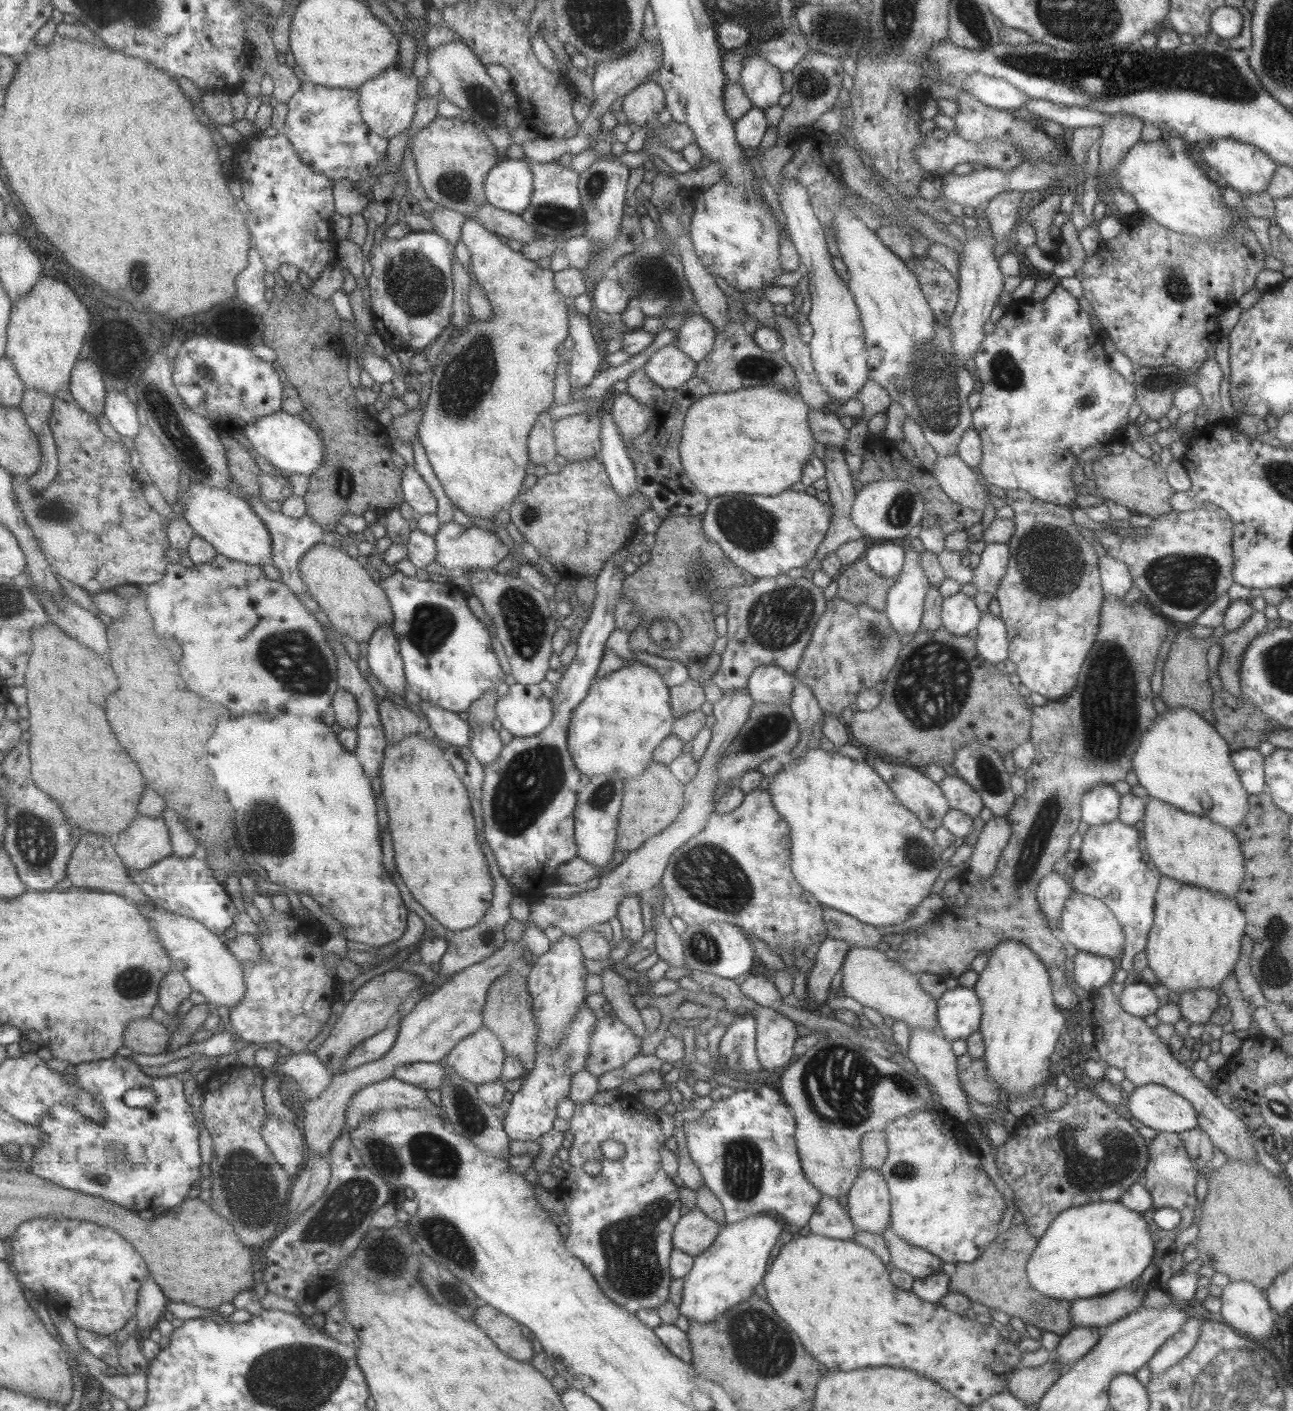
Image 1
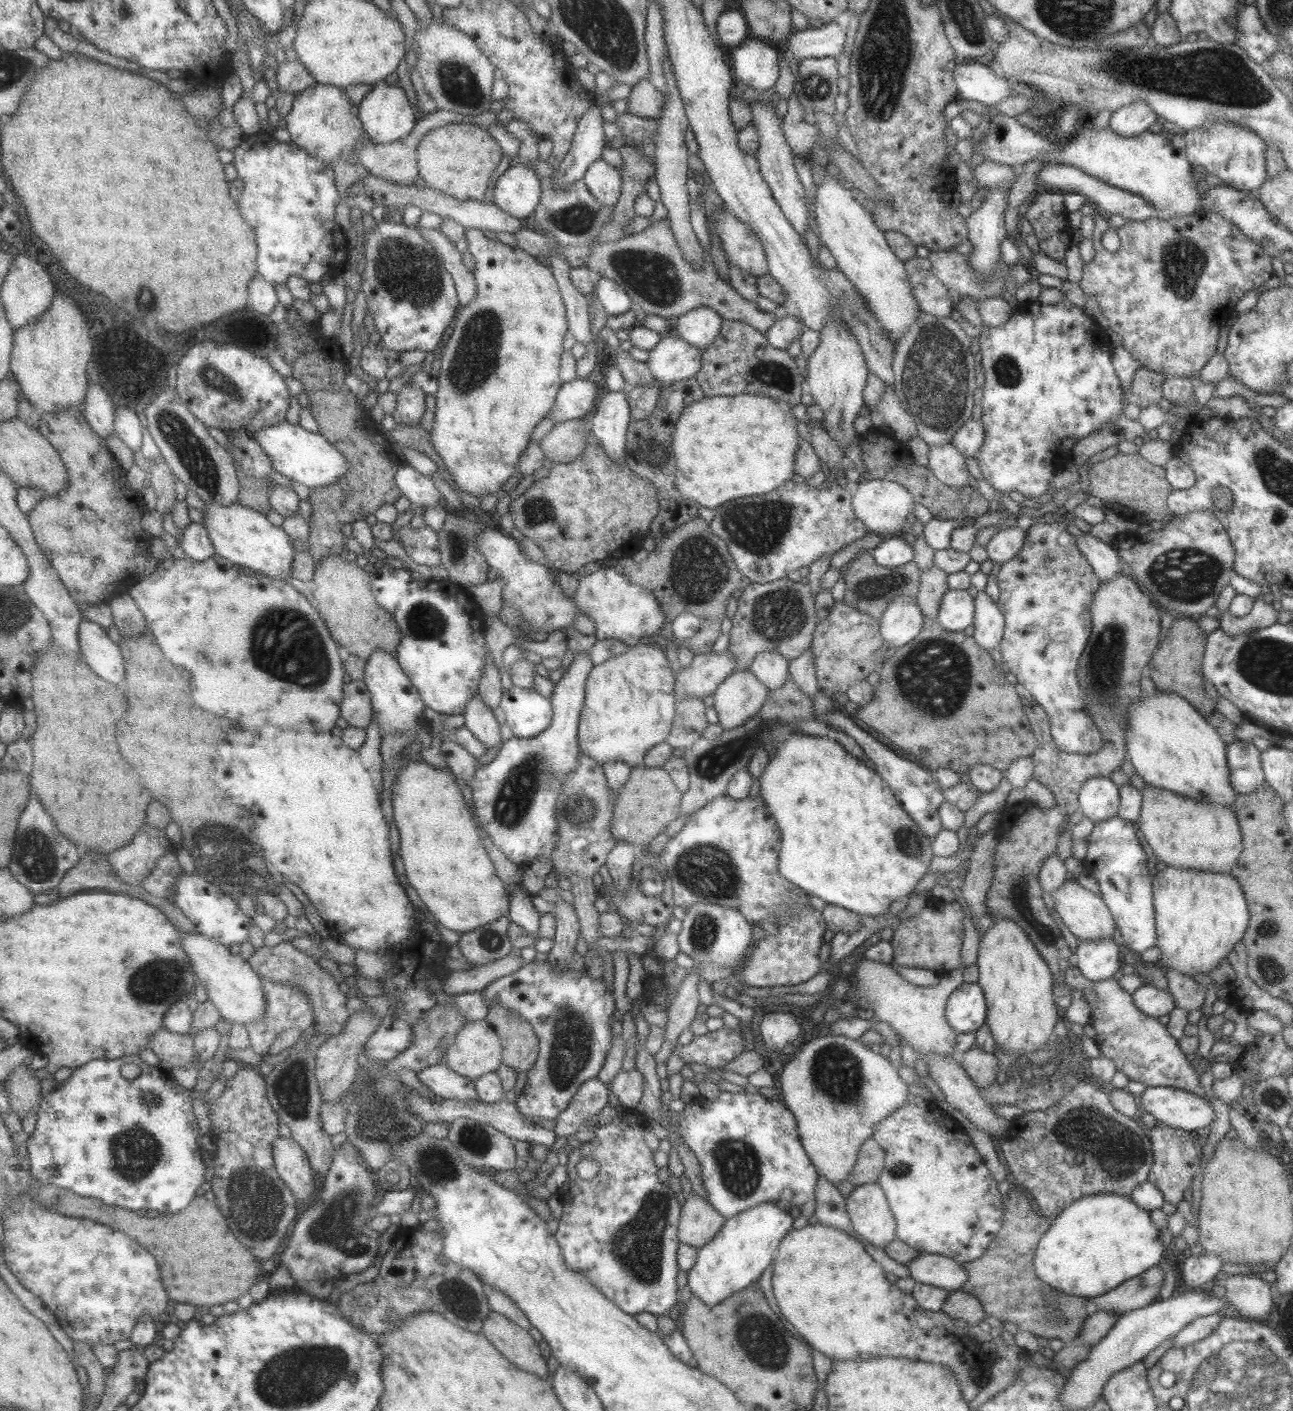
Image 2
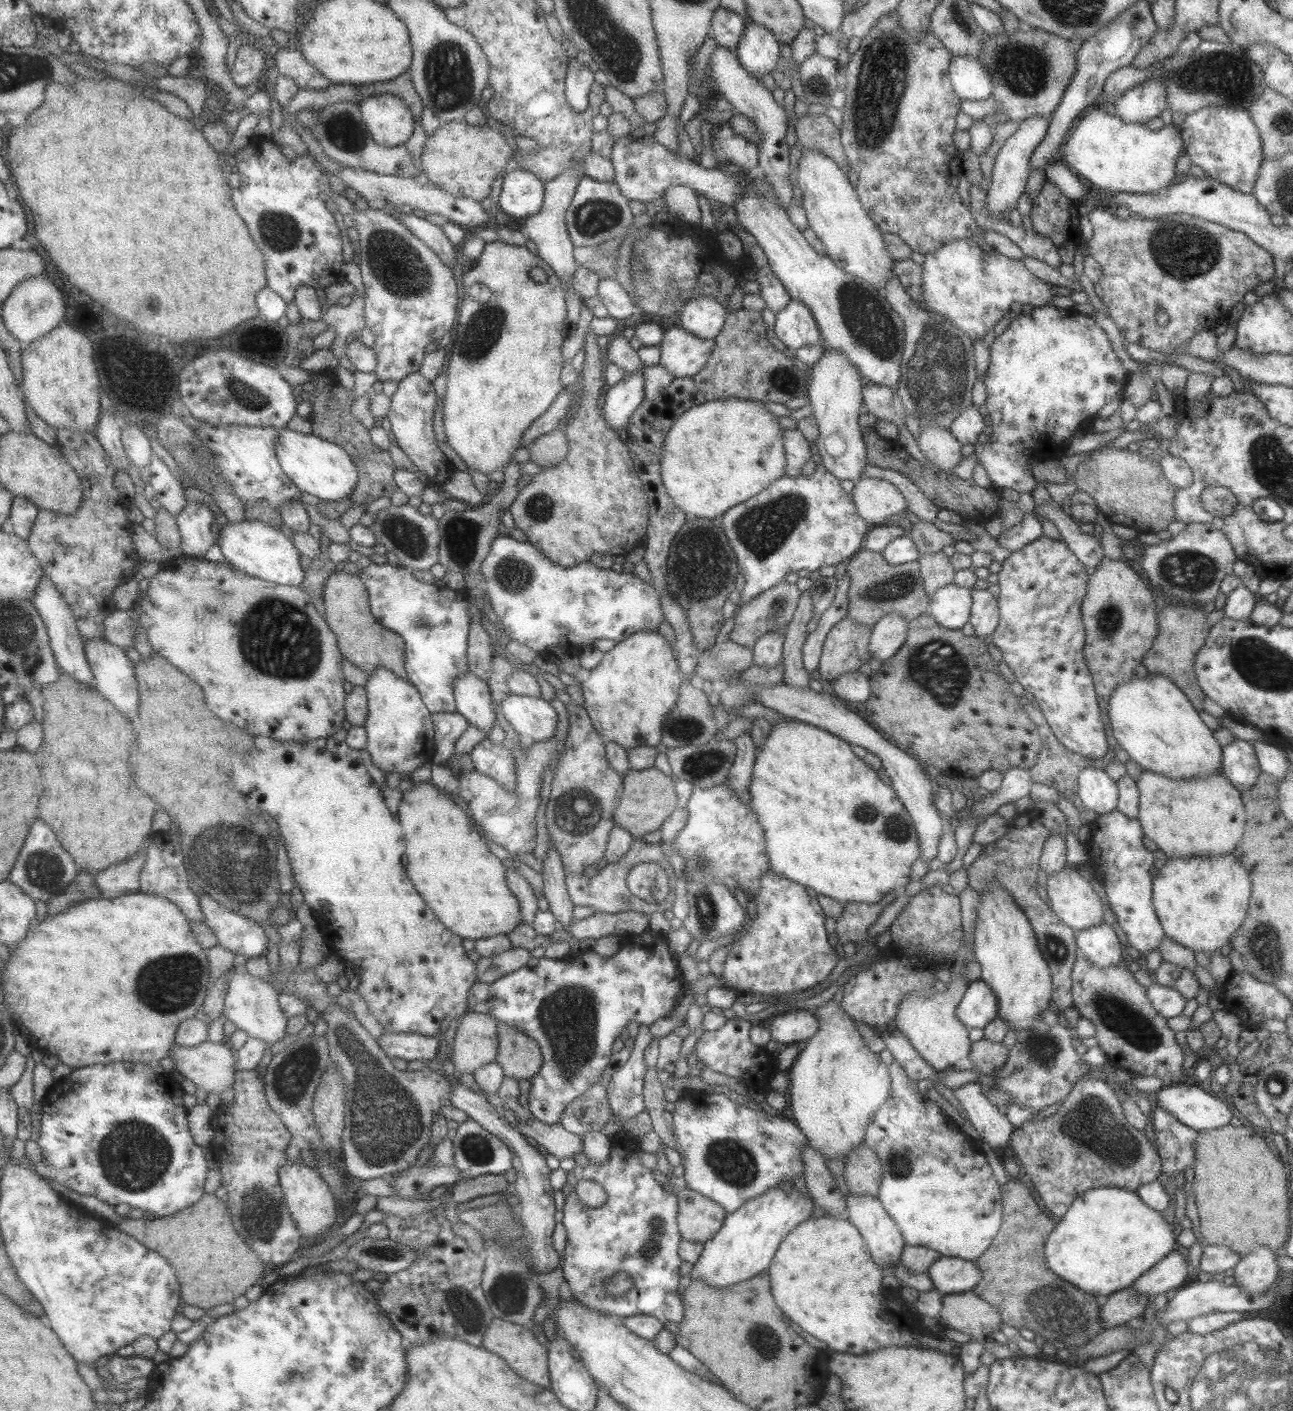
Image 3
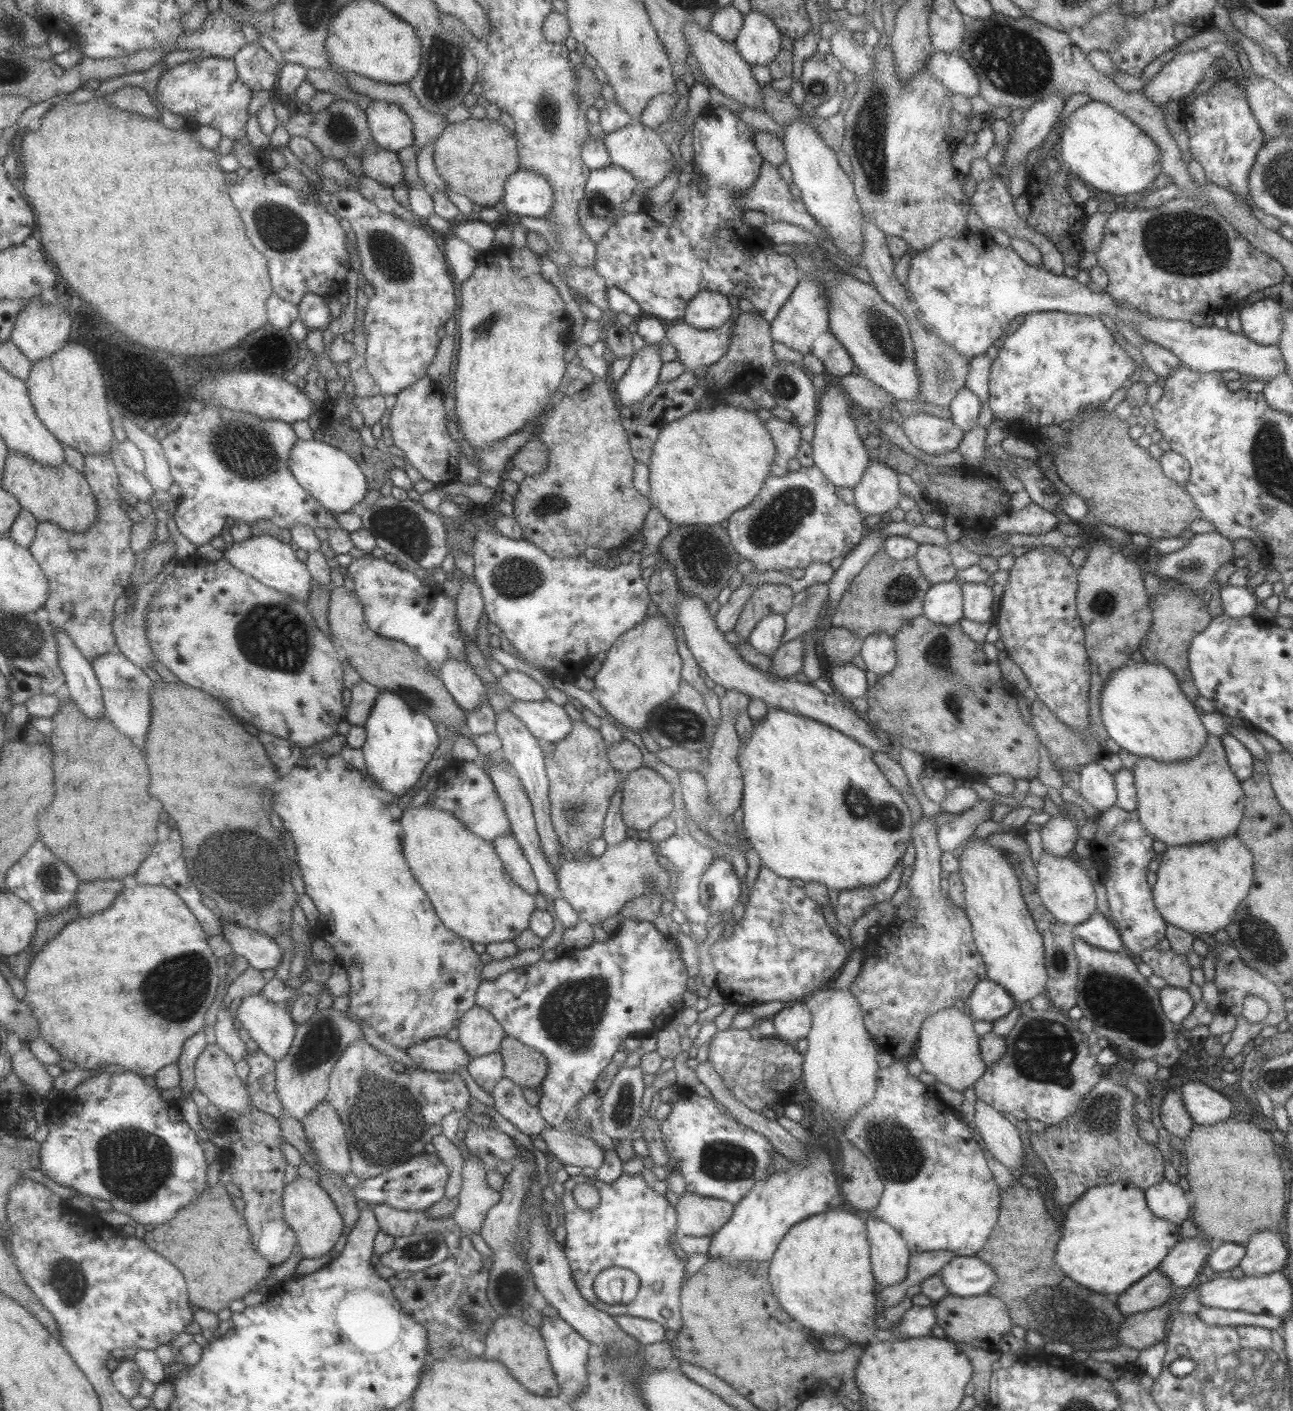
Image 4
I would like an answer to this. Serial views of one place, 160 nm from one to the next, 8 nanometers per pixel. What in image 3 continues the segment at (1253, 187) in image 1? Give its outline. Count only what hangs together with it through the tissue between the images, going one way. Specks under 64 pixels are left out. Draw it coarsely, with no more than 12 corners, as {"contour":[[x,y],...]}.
{"contour":[[1248,109],[1185,115],[1183,152],[1206,177],[1251,193],[1264,160]]}

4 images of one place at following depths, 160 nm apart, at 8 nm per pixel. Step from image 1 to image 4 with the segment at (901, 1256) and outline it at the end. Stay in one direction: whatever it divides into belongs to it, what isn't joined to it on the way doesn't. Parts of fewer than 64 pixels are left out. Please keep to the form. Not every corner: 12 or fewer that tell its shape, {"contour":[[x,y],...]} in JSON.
{"contour":[[955,1255],[939,1275],[948,1293],[985,1294],[997,1282],[975,1256]]}

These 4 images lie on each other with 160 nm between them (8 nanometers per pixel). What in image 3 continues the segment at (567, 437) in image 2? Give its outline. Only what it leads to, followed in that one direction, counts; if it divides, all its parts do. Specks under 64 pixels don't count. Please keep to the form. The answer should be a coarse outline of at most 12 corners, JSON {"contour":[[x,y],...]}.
{"contour":[[566,433],[542,434],[527,447],[529,462],[542,468],[565,459]]}

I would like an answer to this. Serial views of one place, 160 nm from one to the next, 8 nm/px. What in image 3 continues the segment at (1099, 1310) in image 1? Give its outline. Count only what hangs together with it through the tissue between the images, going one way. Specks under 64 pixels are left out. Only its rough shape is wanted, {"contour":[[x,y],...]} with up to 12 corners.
{"contour":[[1172,1250],[1128,1288],[1154,1297],[1181,1287],[1187,1260]]}

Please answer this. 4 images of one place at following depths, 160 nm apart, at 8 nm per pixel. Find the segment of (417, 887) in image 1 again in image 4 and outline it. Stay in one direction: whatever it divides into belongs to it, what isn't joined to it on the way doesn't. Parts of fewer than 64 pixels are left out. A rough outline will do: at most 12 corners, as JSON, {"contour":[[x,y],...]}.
{"contour":[[427,800],[402,853],[439,920],[477,944],[529,926],[535,896],[489,841]]}

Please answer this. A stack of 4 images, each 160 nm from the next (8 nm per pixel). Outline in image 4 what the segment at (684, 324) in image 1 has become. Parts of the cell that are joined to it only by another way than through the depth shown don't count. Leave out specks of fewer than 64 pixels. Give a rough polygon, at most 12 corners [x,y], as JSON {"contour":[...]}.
{"contour":[[700,290],[687,304],[683,323],[699,330],[727,323],[727,295]]}

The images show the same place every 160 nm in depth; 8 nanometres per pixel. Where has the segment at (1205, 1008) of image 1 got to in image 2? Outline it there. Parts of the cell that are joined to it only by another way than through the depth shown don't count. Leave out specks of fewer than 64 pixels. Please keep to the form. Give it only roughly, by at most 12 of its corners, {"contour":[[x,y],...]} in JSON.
{"contour":[[1166,969],[1174,1006],[1187,1012],[1204,1003],[1206,987]]}

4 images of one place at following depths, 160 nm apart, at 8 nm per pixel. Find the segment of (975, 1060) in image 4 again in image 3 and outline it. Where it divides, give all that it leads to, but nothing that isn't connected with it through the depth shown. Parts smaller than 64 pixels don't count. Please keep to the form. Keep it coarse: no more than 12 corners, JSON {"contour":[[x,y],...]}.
{"contour":[[969,981],[905,995],[895,1028],[936,1071],[969,1070],[968,1029],[955,1014]]}

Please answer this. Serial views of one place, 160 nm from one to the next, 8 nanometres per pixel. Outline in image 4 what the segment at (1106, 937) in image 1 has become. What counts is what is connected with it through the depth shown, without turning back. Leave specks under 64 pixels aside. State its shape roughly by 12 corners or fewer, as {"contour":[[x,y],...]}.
{"contour":[[1040,856],[1036,893],[1062,924],[1095,911],[1080,862]]}

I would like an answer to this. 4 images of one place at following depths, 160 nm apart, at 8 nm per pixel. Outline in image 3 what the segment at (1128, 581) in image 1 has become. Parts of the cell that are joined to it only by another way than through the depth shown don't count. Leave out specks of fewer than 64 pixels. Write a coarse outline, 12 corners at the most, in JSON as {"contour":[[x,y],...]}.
{"contour":[[1051,499],[1035,509],[1053,522],[1088,574],[1104,555],[1100,541]]}

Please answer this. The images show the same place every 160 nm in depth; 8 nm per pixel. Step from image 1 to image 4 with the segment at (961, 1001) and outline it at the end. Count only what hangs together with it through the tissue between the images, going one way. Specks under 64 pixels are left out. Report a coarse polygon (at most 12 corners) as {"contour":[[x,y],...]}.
{"contour":[[981,979],[967,998],[974,1021],[992,1022],[1014,1006],[996,982]]}

